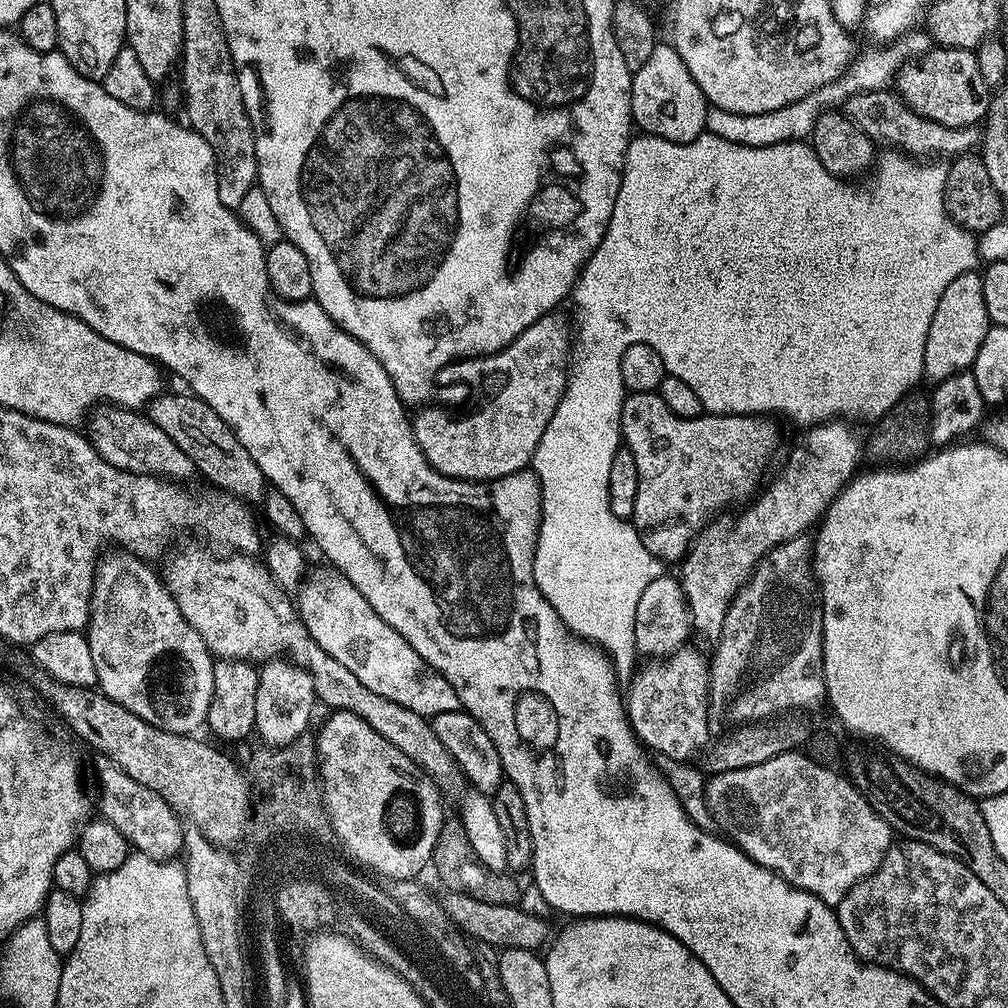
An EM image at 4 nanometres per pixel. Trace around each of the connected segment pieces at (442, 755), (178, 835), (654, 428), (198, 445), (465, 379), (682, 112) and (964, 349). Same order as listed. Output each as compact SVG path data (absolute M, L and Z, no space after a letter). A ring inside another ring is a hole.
M196 552L192 560L176 556L162 571L162 579L168 587L168 593L178 602L182 618L202 634L213 657L221 660L246 660L249 662L267 662L277 658L291 660L302 670L310 674L314 682L317 701L325 704L328 710L358 714L366 726L374 726L386 742L398 746L418 767L429 776L441 778L454 772L452 756L438 742L431 723L425 717L374 694L367 686L362 686L338 658L330 658L302 622L297 605L287 596L285 589L272 576L267 563L256 561L252 554L232 554L219 560L216 556L207 556Z
M104 758L99 762L100 782L104 786L102 806L112 806L109 822L118 826L118 830L122 830L129 845L139 855L149 856L152 860L175 861L184 851L186 828L181 817L177 816L176 811L162 797L154 794L154 790L146 790L142 782L134 782L130 774L116 767L111 760Z
M657 391L628 392L623 397L620 405L620 434L623 443L634 454L634 462L638 462L638 498L634 498L634 514L630 522L642 538L642 546L646 546L650 554L665 562L683 561L711 516L716 516L723 508L732 508L735 504L747 505L757 495L761 487L760 479L780 440L775 426L768 420L771 419L764 414L703 414L687 420L671 413Z
M162 392L148 402L146 414L194 462L196 471L201 477L204 475L208 481L222 487L220 489L223 491L250 502L259 501L263 497L266 481L258 464L233 434L232 428L223 422L221 416L215 414L204 400L188 392L185 394Z
M553 310L538 318L501 352L465 358L455 361L451 367L440 369L438 376L441 381L463 382L470 391L467 400L459 406L444 406L444 409L425 407L420 410L425 412L414 416L416 444L434 470L450 478L487 482L506 474L523 472L531 465L534 450L538 450L538 442L542 442L546 425L550 418L554 418L554 410L558 410L558 402L568 385L570 357L574 352L574 328L568 325L562 313Z
M658 42L654 46L654 54L650 54L650 59L642 65L642 70L632 74L632 119L641 133L685 144L698 138L706 130L704 123L709 107L698 82L694 82L690 70L686 70L686 62L682 62L678 50L671 43Z
M974 272L960 274L946 286L939 298L923 355L923 381L929 383L929 387L937 386L955 373L967 371L992 327L989 311L986 310L984 285L979 280L979 275Z

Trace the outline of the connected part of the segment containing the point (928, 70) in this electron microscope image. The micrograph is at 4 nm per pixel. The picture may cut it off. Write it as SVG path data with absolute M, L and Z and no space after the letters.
M939 46L930 48L929 52L913 55L897 68L894 88L900 99L922 118L947 128L979 125L988 114L990 89L986 82L982 82L975 51Z

